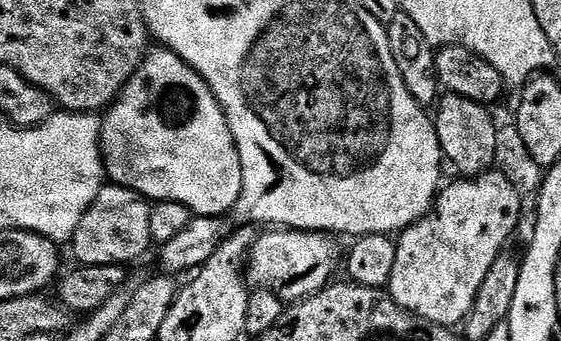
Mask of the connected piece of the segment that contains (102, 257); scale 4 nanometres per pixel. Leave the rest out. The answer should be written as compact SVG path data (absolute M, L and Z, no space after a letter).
M103 185L98 200L80 220L72 239L74 254L84 266L116 266L131 264L152 245L150 236L151 203L141 196L128 196L127 191L113 185Z

